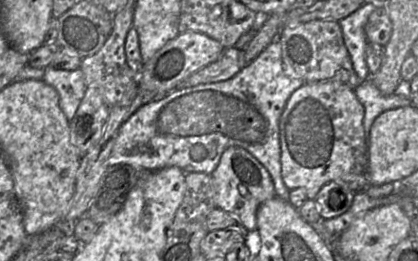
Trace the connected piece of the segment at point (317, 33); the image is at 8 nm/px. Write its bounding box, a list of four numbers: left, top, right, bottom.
[277,20,363,89]

